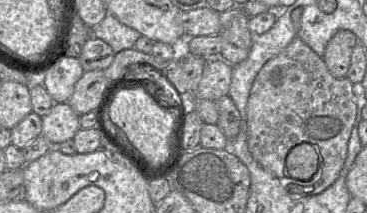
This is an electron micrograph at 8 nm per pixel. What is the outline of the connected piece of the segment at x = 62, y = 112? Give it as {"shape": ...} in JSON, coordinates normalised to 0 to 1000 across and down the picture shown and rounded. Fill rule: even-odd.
{"shape":[[[185,479],[147,484],[131,535],[114,549],[114,634],[131,648],[144,685],[199,653],[218,606],[218,540]]]}

